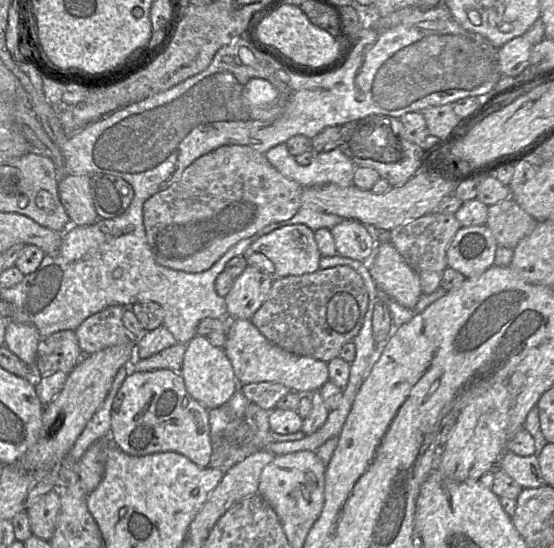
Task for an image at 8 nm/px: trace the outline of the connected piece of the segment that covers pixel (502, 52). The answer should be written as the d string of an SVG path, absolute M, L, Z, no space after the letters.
M524 36L516 37L498 48L499 67L503 76L515 77L529 64L531 49Z

